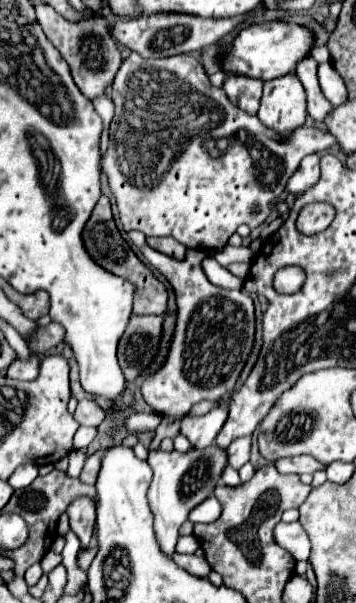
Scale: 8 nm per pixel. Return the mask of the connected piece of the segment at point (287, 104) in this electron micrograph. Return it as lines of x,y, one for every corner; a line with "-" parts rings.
294,74
264,82
258,118
284,138
306,120
306,94

